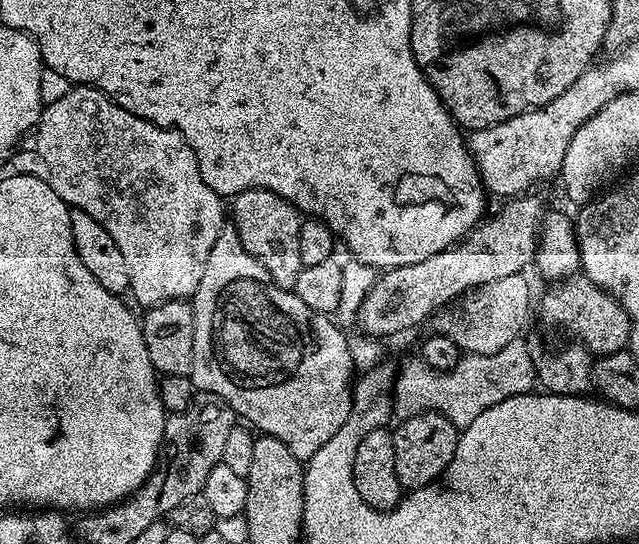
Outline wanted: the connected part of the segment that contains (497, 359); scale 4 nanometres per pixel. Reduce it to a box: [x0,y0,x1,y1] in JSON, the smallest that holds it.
[393,337,537,429]

